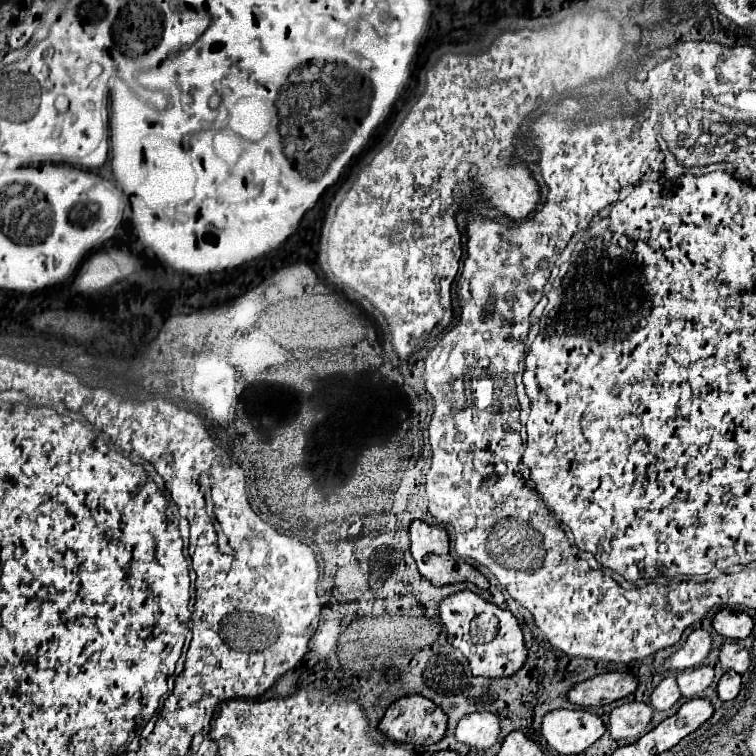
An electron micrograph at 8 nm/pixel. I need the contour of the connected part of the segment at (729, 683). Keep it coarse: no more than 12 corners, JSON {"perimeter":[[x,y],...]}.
{"perimeter":[[727,671],[717,685],[721,701],[731,701],[741,689],[739,673]]}

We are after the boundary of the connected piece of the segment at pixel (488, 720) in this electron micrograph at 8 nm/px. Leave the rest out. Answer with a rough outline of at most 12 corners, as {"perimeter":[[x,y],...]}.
{"perimeter":[[495,713],[465,715],[457,741],[491,747],[501,733]]}

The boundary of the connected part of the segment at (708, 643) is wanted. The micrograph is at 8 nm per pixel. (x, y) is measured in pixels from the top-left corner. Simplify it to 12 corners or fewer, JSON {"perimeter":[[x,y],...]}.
{"perimeter":[[695,629],[685,645],[665,659],[671,671],[695,669],[713,649],[713,637]]}

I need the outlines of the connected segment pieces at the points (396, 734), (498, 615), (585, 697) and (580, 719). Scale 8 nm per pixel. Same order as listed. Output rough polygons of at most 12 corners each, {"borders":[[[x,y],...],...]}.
{"borders":[[[409,695],[387,709],[379,729],[399,743],[433,745],[447,715]],[[471,591],[443,599],[449,643],[473,675],[511,677],[517,619]],[[603,673],[575,685],[581,707],[619,701],[639,687],[633,673]],[[585,709],[551,711],[541,729],[563,755],[583,753],[607,731]]]}

